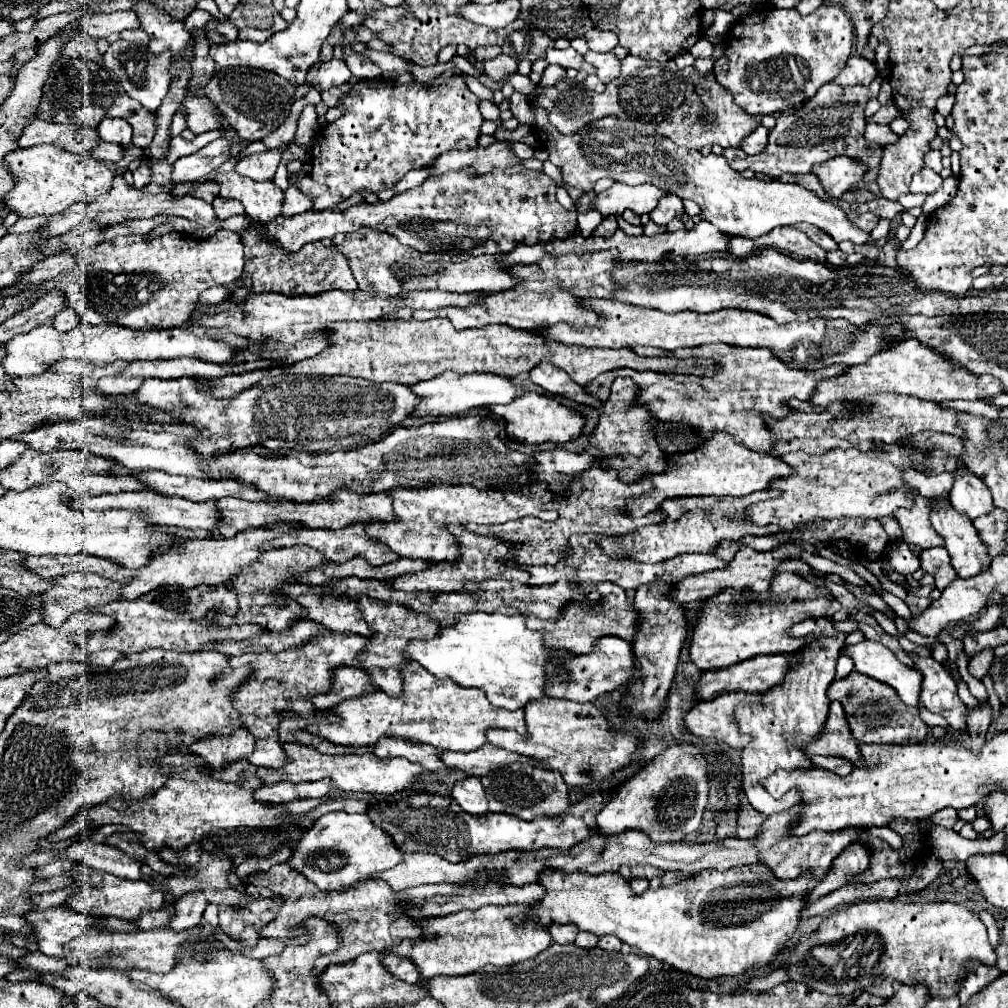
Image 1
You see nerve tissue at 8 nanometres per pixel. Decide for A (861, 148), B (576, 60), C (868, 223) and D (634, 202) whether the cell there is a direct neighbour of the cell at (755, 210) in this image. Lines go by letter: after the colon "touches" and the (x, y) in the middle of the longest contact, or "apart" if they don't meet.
A: touches (730, 165)
B: apart
C: touches (856, 226)
D: touches (644, 183)

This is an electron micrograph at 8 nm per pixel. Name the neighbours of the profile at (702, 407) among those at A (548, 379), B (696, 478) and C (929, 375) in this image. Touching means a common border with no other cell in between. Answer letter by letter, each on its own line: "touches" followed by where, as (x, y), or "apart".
A: touches (593, 395)
B: touches (734, 439)
C: touches (815, 390)

